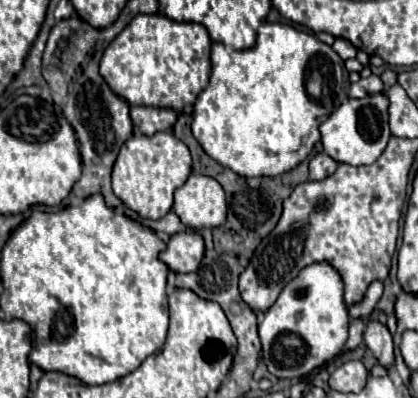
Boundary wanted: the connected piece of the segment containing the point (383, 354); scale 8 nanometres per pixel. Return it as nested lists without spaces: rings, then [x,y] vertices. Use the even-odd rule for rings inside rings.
[[[376,320],[368,322],[364,330],[364,342],[380,366],[384,366],[386,370],[394,366],[394,342],[392,342],[392,334],[384,324]]]

